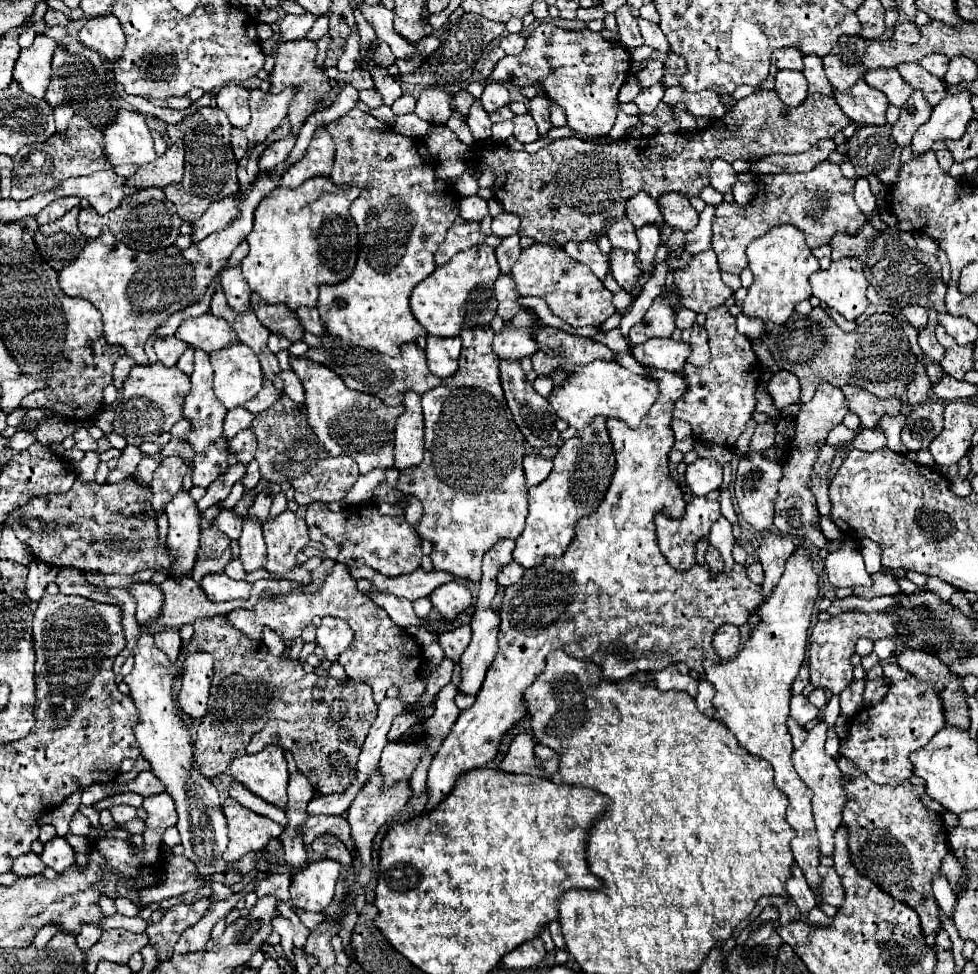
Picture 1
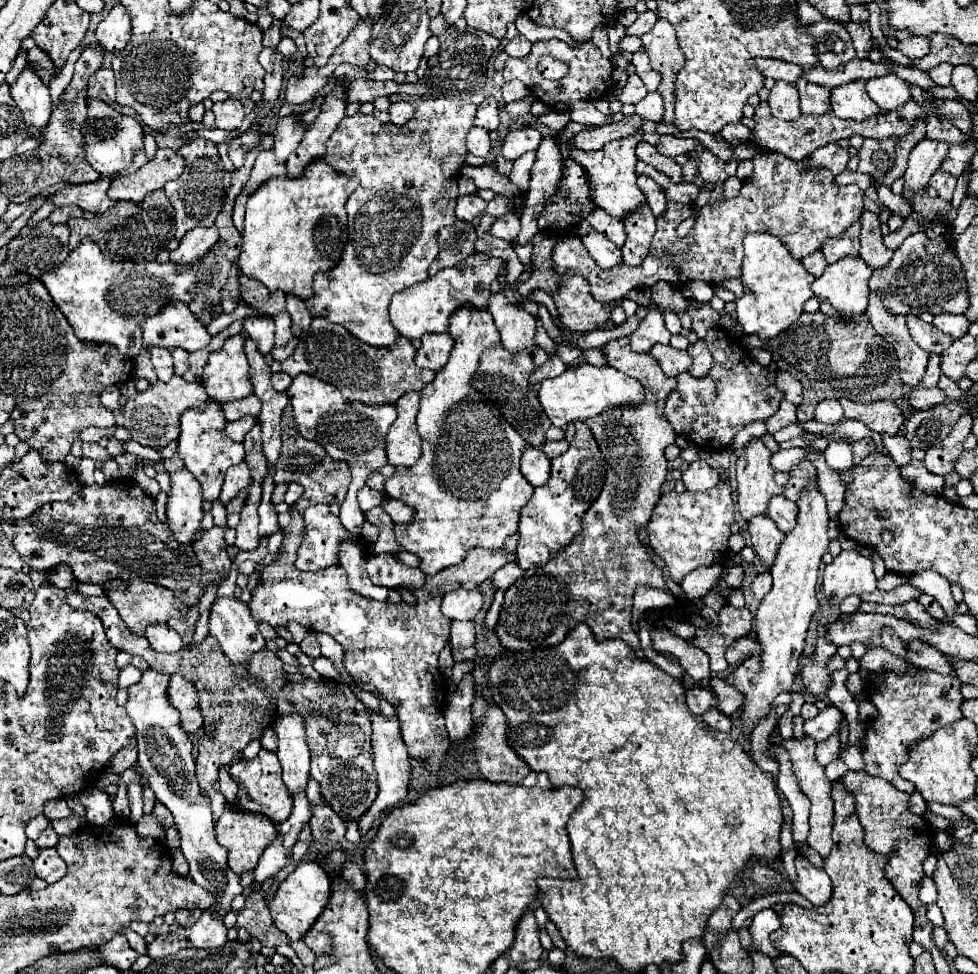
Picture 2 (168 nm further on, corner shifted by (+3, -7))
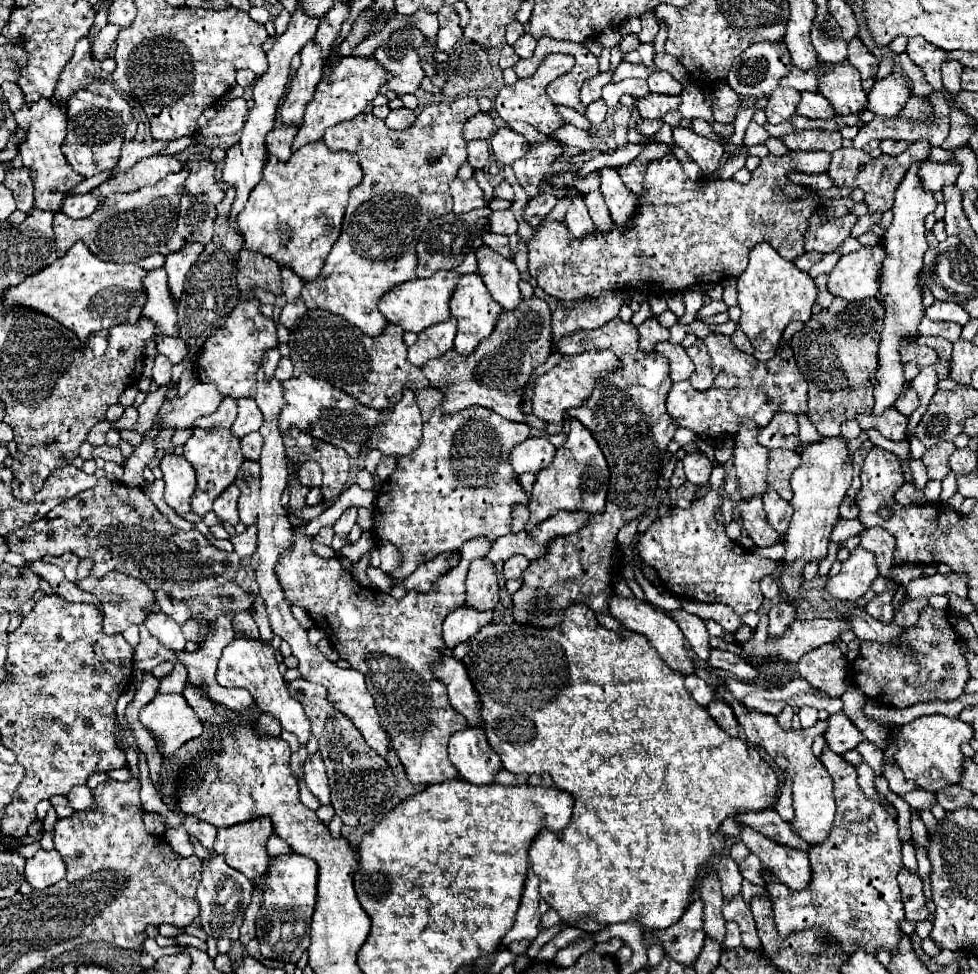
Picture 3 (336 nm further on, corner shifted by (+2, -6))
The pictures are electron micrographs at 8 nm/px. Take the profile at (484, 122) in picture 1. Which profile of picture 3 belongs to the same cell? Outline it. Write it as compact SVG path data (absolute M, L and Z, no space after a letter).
M471 140L467 142L467 160L475 170L483 170L489 164L489 142L487 140Z

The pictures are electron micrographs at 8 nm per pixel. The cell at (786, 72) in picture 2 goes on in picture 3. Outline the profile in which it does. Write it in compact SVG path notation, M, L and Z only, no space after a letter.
M757 42L745 48L745 52L741 52L741 56L733 62L733 68L729 70L725 80L737 94L753 96L755 100L759 100L769 98L771 92L779 86L781 78L791 72L791 68L793 64L789 60L789 50L785 42Z

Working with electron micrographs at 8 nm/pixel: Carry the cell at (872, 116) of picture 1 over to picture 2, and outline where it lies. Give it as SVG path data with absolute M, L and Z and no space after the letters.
M862 79L852 81L844 87L834 87L830 101L832 101L832 111L840 119L864 121L864 119L880 113L880 107L868 97Z

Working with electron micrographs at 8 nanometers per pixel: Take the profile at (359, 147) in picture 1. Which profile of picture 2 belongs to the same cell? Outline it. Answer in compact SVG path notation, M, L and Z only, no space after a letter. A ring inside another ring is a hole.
M431 97L400 127L360 113L340 121L328 139L324 161L338 173L358 179L360 189L346 203L350 239L344 257L332 273L320 273L314 281L318 293L308 301L312 317L340 323L372 347L396 343L400 333L390 323L390 299L394 293L428 279L428 267L438 255L436 231L456 221L458 167L464 165L466 136L474 117L476 105L470 99ZM372 197L382 199L382 209L366 217L362 203ZM404 227L408 233L396 237L394 233Z

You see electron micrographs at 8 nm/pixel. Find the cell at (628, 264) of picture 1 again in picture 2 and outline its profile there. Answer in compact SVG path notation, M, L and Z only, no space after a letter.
M592 231L590 235L584 235L584 237L582 237L582 243L584 243L586 249L590 251L592 259L594 259L602 269L606 269L606 271L624 263L624 261L622 261L622 251L620 251L620 247L616 247L612 241L604 239L602 233Z

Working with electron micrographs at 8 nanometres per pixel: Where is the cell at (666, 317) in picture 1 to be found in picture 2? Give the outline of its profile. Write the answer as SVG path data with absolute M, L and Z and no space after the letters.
M650 307L638 329L630 335L630 345L636 353L648 353L652 345L668 343L670 337L672 333L664 325L664 313L658 307Z

